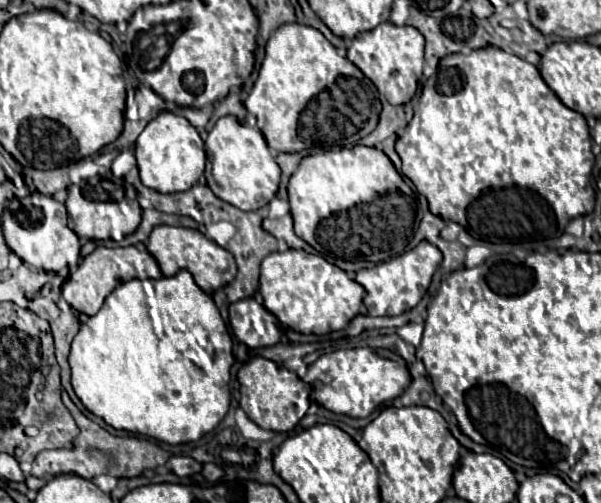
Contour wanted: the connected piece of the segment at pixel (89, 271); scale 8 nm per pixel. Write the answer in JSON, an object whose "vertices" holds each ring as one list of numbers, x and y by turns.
{"vertices":[[97,246,92,254,88,254,82,264,78,266,78,270,74,274,70,274,70,278,64,282,62,286,61,296,74,310,94,316,104,298,118,286,118,282,123,282,138,278,159,279,162,272,155,258,147,251,140,250,136,246,107,248,105,246]]}

